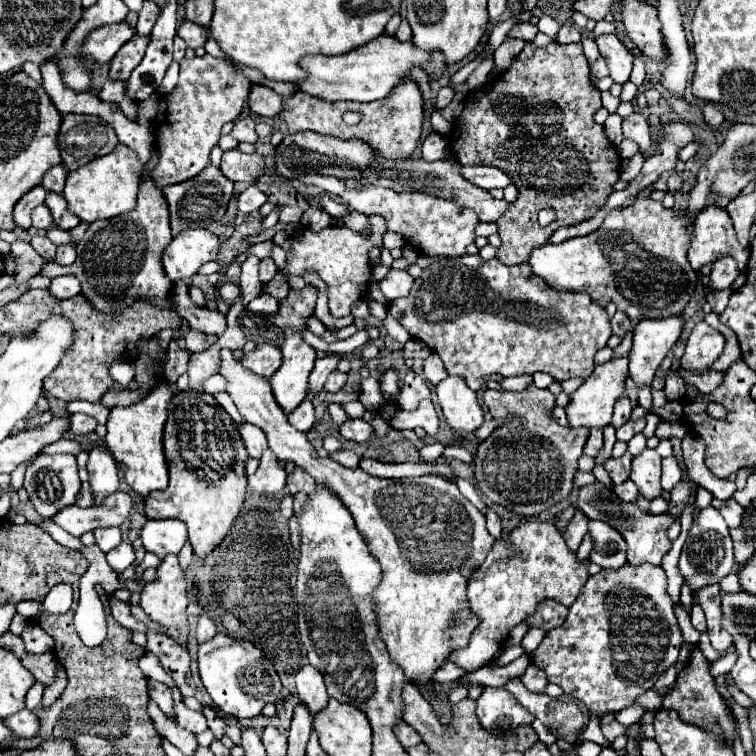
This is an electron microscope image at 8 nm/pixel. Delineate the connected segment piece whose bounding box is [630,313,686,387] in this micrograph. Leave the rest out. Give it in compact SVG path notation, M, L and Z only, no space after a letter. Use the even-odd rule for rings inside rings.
M680 313L680 317L666 317L664 321L638 323L630 351L630 377L638 387L652 383L658 365L680 339L684 325L684 313Z

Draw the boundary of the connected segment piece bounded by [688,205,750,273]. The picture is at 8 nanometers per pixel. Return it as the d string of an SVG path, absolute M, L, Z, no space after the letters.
M708 205L694 221L692 241L688 247L688 261L692 269L702 269L708 263L714 263L718 257L734 257L742 273L746 273L746 263L750 249L743 248L734 235L732 221L726 211Z

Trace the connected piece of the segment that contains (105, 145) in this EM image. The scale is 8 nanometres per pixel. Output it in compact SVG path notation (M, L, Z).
M64 115L58 131L58 149L62 163L74 171L116 147L118 139L114 129L100 117L92 115Z

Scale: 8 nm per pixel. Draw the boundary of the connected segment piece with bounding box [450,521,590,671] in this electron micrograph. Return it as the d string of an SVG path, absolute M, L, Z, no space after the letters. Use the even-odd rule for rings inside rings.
M522 523L506 539L498 539L488 553L486 563L480 573L468 581L468 601L472 613L480 617L480 625L474 629L472 639L466 649L452 653L452 661L458 667L468 671L480 669L484 663L490 663L500 649L506 645L508 633L512 627L528 619L540 601L556 599L570 607L580 593L580 587L588 579L590 561L578 561L574 553L566 547L562 535L552 523ZM510 545L516 545L522 553L512 553Z

